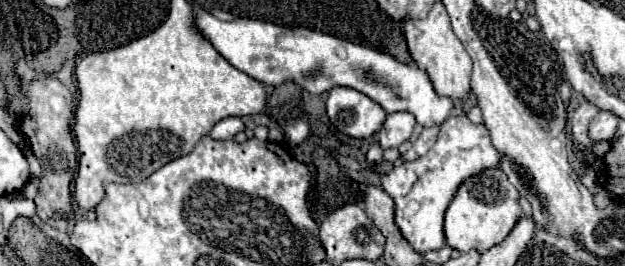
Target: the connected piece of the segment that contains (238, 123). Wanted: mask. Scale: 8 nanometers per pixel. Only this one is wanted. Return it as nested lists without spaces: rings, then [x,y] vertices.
[[[224,118],[212,128],[210,138],[214,138],[214,140],[232,140],[244,128],[246,126],[244,126],[244,122],[240,118]]]

